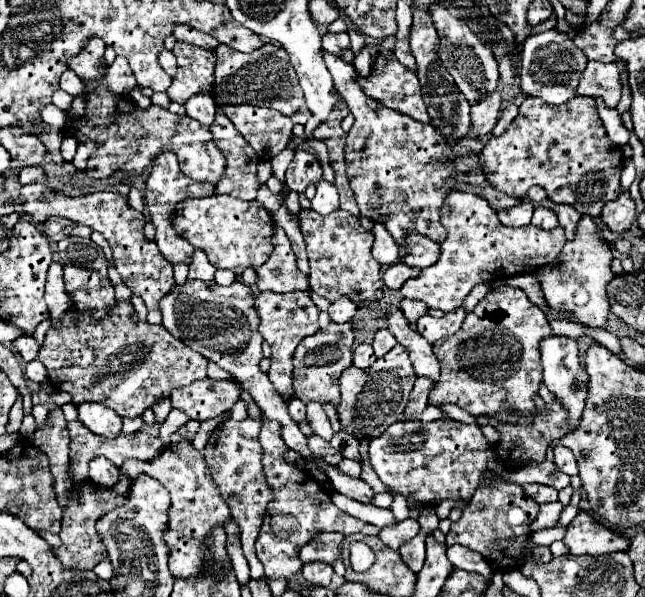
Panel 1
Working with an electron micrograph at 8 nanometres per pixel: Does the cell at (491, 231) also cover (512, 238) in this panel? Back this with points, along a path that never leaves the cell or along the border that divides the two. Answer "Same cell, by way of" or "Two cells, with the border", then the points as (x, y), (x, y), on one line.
Same cell, by way of (514, 243)

